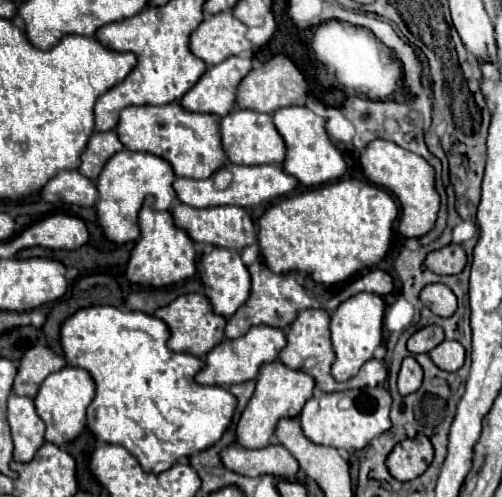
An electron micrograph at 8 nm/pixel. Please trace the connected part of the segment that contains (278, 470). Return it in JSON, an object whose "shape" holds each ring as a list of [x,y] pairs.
{"shape":[[[231,445],[223,449],[221,461],[227,469],[247,477],[273,475],[277,479],[293,479],[299,471],[297,459],[283,445],[269,445],[263,449],[245,449]]]}

